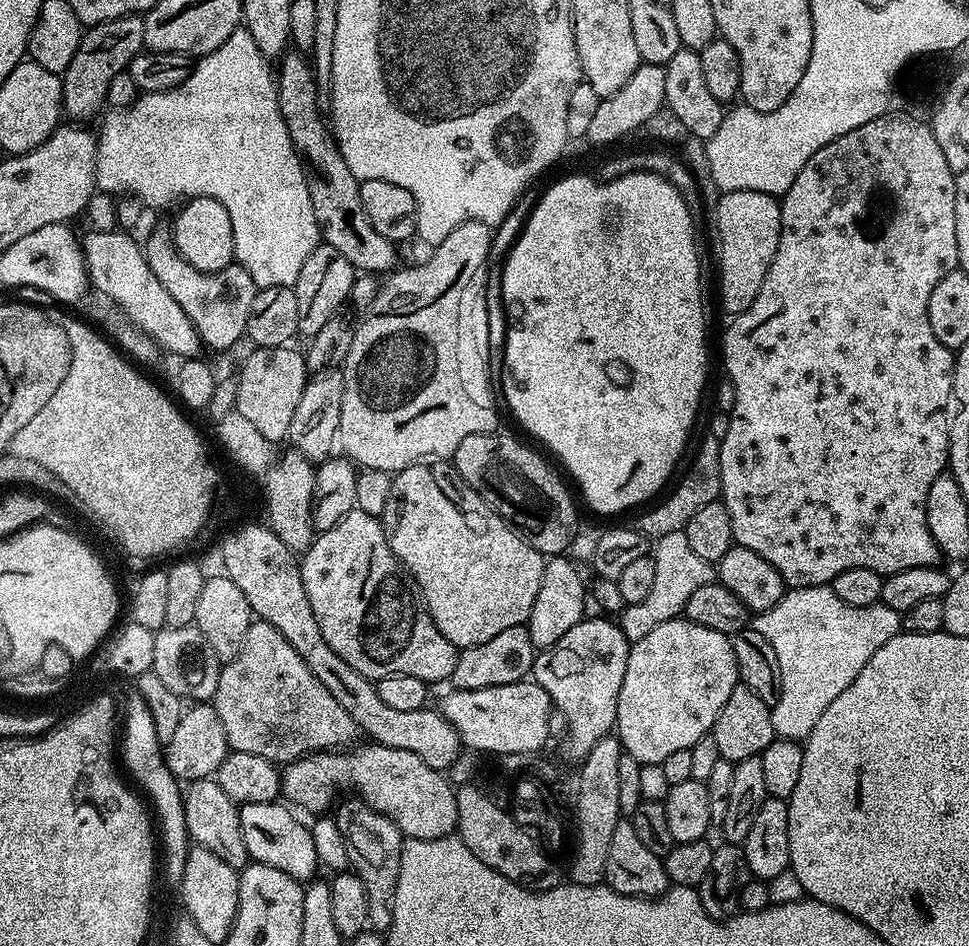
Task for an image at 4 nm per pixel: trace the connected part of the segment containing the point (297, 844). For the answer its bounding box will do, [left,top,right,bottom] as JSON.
[239,802,320,882]

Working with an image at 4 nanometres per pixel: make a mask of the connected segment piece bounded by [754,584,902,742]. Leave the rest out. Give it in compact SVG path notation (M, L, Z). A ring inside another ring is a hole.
M811 584L805 588L788 588L784 597L770 610L757 612L754 616L754 627L778 657L778 667L782 669L782 694L776 704L771 705L772 721L777 737L782 740L808 739L808 735L818 726L818 718L826 711L826 706L846 690L858 678L858 670L870 662L871 656L890 638L900 635L902 631L901 613L890 610L885 604L870 606L846 606L832 587L826 584Z

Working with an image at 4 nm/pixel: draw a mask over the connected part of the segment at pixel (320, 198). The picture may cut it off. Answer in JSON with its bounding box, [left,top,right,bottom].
[275,50,397,274]

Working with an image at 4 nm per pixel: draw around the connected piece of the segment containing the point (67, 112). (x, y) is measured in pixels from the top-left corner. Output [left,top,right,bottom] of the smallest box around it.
[62,16,144,122]

